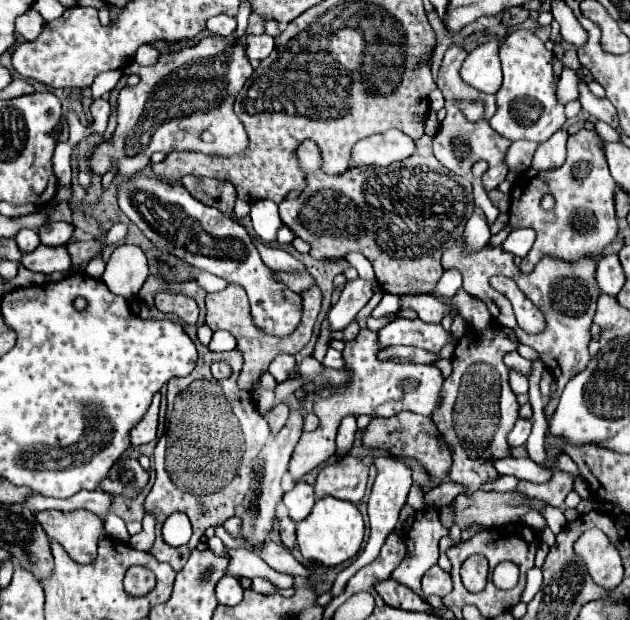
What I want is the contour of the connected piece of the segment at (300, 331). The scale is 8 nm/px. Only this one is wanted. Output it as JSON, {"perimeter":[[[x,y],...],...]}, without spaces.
{"perimeter":[[[228,284],[222,292],[206,296],[206,324],[212,330],[228,330],[228,332],[232,332],[232,336],[238,342],[238,350],[244,354],[244,368],[242,368],[242,372],[238,376],[238,386],[242,390],[258,388],[260,372],[266,370],[266,366],[278,354],[296,354],[308,344],[308,340],[312,336],[312,326],[314,326],[316,316],[318,316],[318,312],[321,309],[322,293],[318,286],[314,286],[301,292],[300,295],[304,314],[300,318],[300,326],[296,326],[296,330],[288,338],[272,338],[272,336],[264,336],[264,334],[260,334],[260,330],[256,330],[256,324],[252,322],[252,314],[250,314],[248,296],[244,294],[244,288],[240,284]]]}

